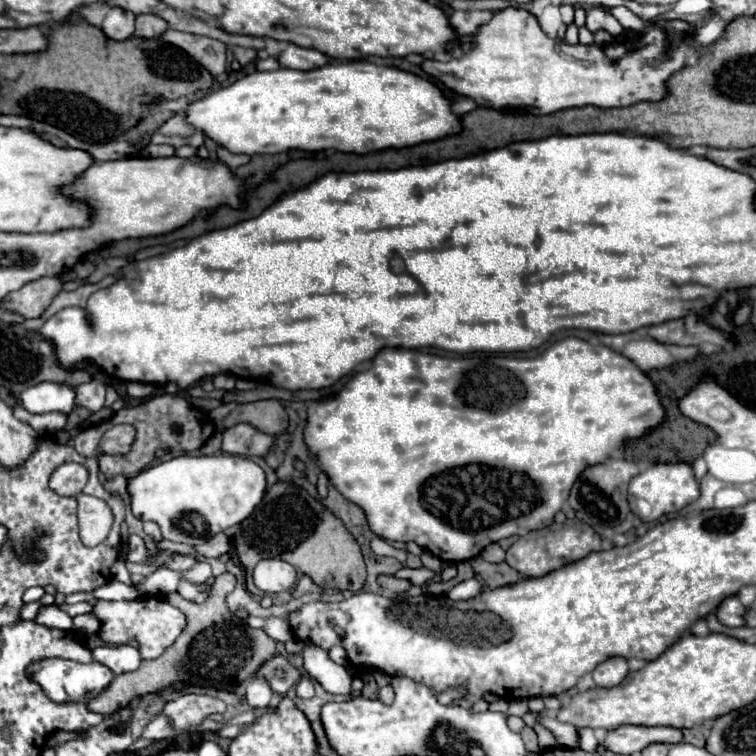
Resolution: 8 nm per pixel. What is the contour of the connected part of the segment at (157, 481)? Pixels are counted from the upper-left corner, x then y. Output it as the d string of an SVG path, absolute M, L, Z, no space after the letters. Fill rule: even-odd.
M222 452L213 456L191 456L181 454L167 458L151 468L141 470L137 476L127 480L127 494L131 498L131 512L141 522L155 522L161 528L165 540L181 542L189 546L205 544L211 536L231 528L233 524L245 520L265 494L265 474L251 460L243 456L233 456Z

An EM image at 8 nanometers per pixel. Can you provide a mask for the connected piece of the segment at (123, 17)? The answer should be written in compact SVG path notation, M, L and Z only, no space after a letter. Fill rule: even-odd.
M111 8L109 14L105 16L105 22L103 22L101 30L111 40L117 40L117 42L127 40L135 32L135 14L127 12L127 10L121 10L121 8Z

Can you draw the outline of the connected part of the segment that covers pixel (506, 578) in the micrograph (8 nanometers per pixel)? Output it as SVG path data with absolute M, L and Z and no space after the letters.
M477 556L471 560L471 566L473 566L475 574L487 582L489 588L509 586L509 584L517 584L521 580L521 576L505 562L491 564L491 562L485 562L481 556Z

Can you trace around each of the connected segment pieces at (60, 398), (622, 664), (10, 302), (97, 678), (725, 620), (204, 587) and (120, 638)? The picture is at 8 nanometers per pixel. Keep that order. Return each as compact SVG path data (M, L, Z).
M37 384L21 392L17 398L17 404L27 408L33 414L45 414L45 412L59 412L59 414L71 414L77 406L77 394L75 388L69 384Z
M625 658L605 660L603 664L599 664L593 670L593 678L595 678L597 686L601 686L601 688L613 688L613 686L621 684L621 680L627 674L629 674L629 668L627 668L627 660Z
M43 278L25 284L17 292L11 292L11 296L1 302L1 306L21 314L23 318L39 318L49 308L53 298L61 292L63 284L59 282L59 278Z
M47 658L47 660L35 662L31 664L31 672L33 672L33 678L41 684L47 698L57 704L69 704L69 702L87 704L91 698L101 694L115 678L115 674L105 664L99 664L99 662L81 664L81 662L59 660L59 658Z
M731 596L727 600L723 600L723 604L717 608L717 618L721 624L731 626L731 628L739 628L745 626L745 612L747 608L739 602L737 596Z
M181 578L181 582L179 582L179 594L183 596L183 598L187 598L187 600L193 600L193 602L205 602L207 600L207 596L209 596L209 590L211 590L211 586L209 584L195 584L195 582L191 582L191 580L187 580L187 578Z
M147 596L137 600L97 600L93 606L93 616L99 620L99 638L109 644L127 644L131 640L137 640L139 652L145 660L153 660L161 656L185 630L187 618L185 614L171 606L163 596Z

